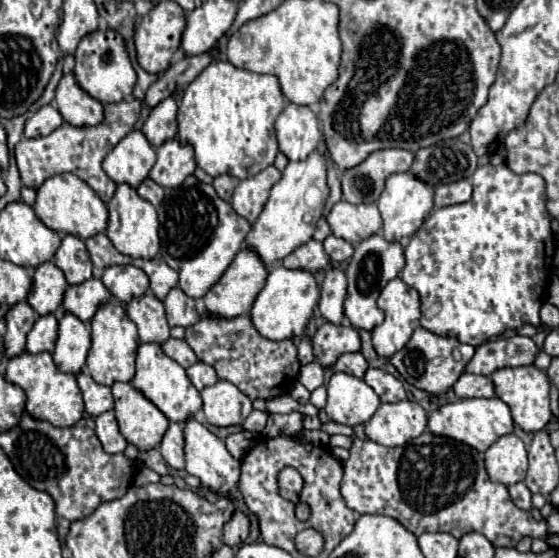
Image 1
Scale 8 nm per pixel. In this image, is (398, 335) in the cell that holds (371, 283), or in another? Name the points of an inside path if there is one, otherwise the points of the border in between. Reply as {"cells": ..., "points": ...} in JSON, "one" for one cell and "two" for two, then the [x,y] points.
{"cells":"two","points":[[371,332],[374,327],[380,326],[384,322],[384,312],[377,304],[378,297],[382,289],[392,279],[399,276]]}

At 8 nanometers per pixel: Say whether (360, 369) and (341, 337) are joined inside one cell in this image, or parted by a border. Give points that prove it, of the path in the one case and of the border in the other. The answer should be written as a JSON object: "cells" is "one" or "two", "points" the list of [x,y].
{"cells":"two","points":[[331,370],[333,368],[333,364],[336,362],[336,359],[340,357],[340,355],[343,355],[344,353],[355,353],[360,351]]}

